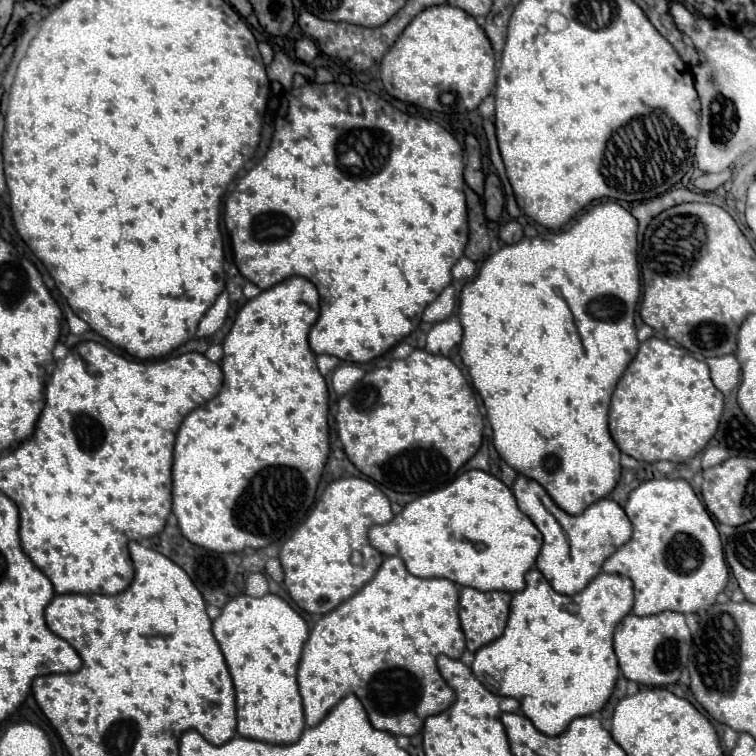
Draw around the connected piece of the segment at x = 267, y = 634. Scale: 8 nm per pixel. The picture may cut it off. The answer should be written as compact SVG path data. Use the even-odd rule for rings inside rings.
M268 593L258 599L248 597L248 595L238 595L224 605L222 615L212 625L212 631L214 631L216 641L220 643L226 665L234 679L238 733L242 737L250 737L250 739L264 741L264 743L280 743L280 745L296 743L296 739L300 739L306 727L304 711L302 711L302 697L298 693L298 683L296 683L296 671L298 671L302 645L308 639L306 621L278 595Z

